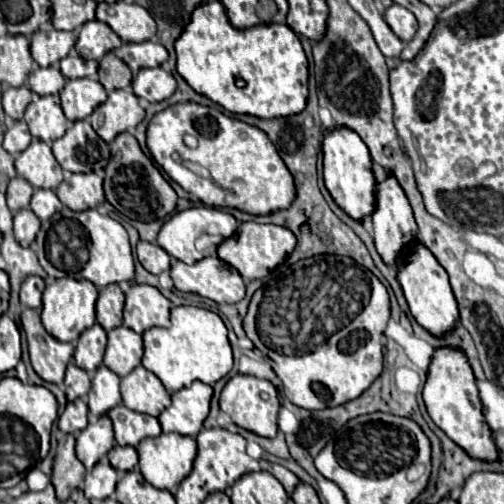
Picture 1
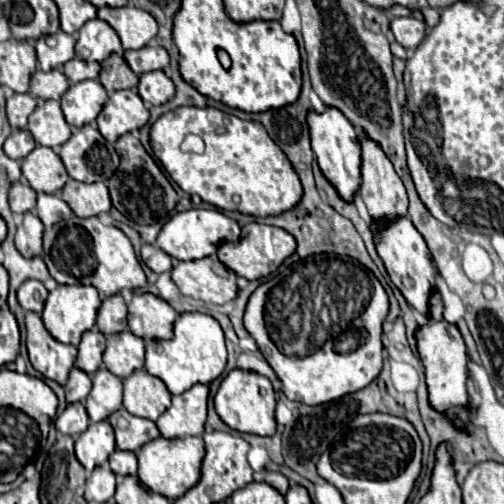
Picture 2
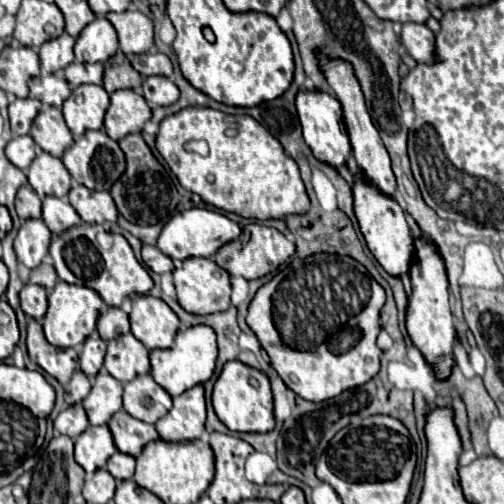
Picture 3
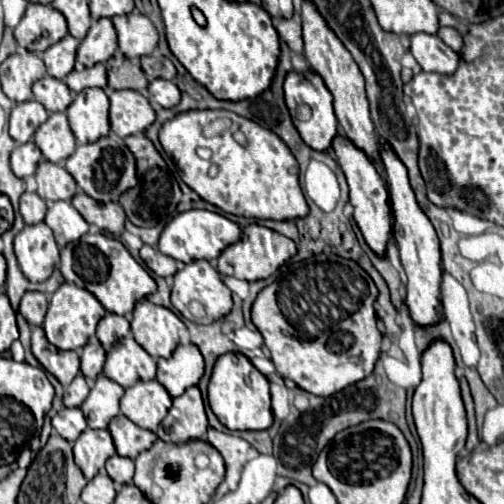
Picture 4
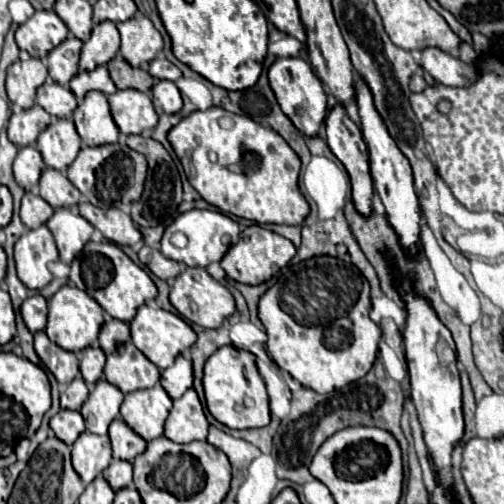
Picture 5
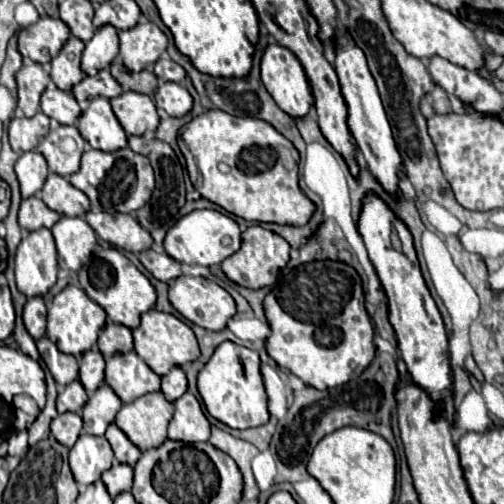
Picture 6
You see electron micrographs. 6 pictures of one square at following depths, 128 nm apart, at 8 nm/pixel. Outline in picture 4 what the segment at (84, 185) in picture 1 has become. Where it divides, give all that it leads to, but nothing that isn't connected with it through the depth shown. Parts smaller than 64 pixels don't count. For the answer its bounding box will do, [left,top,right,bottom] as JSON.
[72,192,126,236]

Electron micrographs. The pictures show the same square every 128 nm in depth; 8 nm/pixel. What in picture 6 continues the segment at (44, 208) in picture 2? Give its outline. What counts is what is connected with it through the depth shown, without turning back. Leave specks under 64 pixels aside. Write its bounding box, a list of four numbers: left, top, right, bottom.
[52,216,96,272]

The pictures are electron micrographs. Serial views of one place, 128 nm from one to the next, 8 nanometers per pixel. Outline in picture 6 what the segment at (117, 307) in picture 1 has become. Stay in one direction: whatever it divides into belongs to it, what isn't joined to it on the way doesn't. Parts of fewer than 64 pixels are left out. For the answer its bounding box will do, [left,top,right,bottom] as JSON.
[98,320,134,358]

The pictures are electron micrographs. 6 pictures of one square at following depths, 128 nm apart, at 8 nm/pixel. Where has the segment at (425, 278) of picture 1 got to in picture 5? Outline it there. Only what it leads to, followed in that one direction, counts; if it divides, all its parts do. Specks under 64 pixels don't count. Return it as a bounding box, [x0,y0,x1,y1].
[326,104,374,218]

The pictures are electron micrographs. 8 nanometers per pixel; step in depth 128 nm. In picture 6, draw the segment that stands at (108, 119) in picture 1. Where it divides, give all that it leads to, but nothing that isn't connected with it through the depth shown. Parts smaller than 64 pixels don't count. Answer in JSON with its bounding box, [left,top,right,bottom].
[110,92,158,134]

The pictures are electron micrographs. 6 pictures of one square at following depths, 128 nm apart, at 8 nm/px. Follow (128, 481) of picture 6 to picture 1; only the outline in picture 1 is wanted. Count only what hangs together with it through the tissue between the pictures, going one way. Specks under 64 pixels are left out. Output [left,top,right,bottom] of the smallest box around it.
[108,446,138,472]

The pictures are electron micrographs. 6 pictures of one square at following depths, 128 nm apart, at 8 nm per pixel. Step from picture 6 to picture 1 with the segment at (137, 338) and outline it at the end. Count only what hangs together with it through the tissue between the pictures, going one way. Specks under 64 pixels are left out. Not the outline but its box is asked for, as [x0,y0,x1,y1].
[124,284,170,334]

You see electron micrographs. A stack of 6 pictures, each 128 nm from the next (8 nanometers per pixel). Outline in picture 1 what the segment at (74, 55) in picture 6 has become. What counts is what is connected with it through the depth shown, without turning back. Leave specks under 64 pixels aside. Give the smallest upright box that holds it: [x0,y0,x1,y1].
[30,26,76,66]

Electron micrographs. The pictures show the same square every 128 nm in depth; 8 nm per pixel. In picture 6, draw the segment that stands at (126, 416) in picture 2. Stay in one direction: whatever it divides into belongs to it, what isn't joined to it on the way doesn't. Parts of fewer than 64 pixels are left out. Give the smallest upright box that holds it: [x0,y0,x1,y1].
[106,424,140,466]

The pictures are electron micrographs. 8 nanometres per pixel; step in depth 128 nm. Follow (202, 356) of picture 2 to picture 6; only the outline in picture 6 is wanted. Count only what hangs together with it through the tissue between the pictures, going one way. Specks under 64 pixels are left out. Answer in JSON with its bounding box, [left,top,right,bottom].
[162,366,188,402]

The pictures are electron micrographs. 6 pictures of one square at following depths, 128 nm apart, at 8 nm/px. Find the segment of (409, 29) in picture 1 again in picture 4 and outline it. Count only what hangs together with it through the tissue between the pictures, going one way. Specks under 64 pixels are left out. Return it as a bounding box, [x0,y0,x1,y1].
[410,34,458,74]

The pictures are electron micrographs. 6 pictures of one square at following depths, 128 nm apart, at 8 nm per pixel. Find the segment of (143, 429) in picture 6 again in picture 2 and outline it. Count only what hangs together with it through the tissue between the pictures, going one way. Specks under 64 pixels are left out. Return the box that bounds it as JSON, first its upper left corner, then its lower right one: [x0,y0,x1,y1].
[124,370,170,420]

